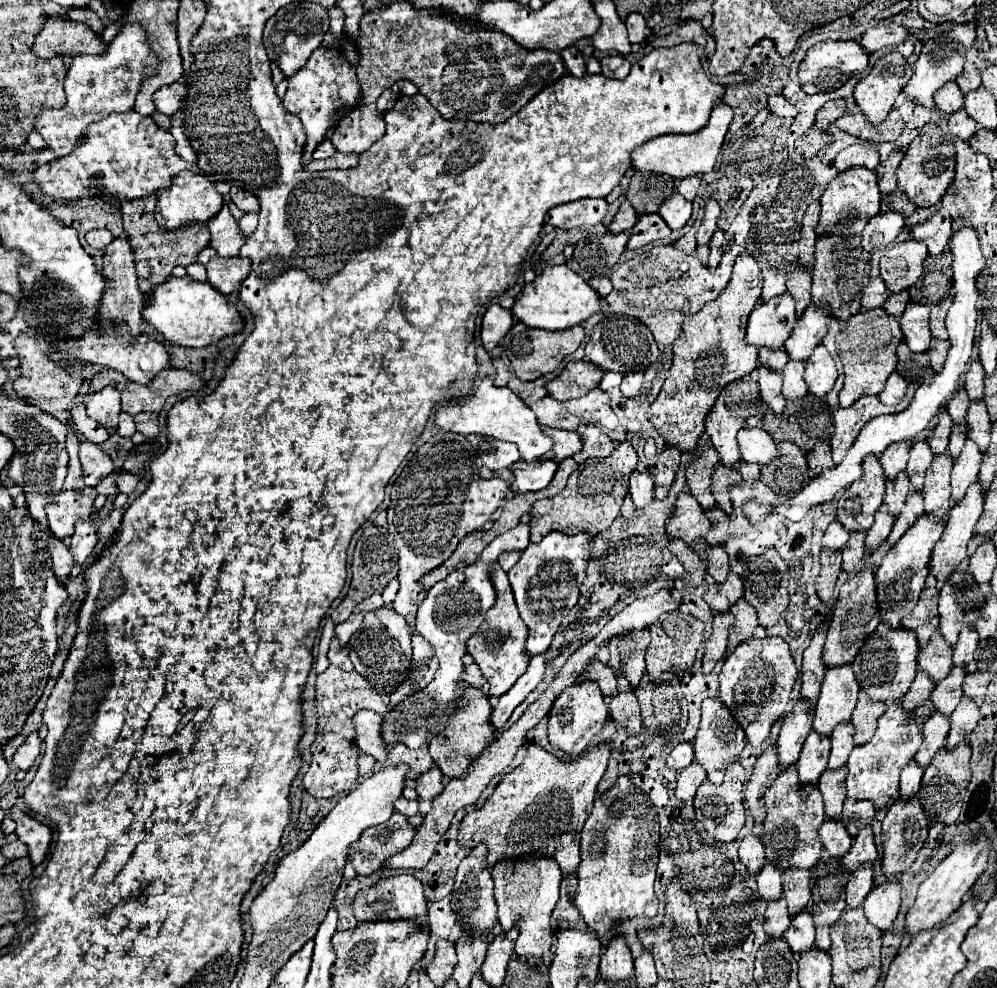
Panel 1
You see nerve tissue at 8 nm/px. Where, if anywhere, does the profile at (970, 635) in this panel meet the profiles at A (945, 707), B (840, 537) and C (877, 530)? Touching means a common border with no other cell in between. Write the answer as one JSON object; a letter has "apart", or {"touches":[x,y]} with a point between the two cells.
{"A":{"touches":[960,668]},"B":"apart","C":"apart"}

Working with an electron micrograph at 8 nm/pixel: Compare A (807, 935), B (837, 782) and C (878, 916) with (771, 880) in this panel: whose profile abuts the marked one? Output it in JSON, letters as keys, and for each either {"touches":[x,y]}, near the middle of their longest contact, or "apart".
{"A":"apart","B":"apart","C":"apart"}

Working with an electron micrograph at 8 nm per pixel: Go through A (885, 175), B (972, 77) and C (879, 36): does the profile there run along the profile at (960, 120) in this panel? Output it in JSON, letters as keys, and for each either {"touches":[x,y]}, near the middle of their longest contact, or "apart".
{"A":"apart","B":"apart","C":"apart"}

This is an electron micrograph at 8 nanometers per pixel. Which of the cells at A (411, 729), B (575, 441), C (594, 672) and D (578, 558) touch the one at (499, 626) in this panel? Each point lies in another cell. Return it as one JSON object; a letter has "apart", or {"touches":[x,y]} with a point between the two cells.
{"A":{"touches":[488,609]},"B":"apart","C":"apart","D":{"touches":[519,613]}}

